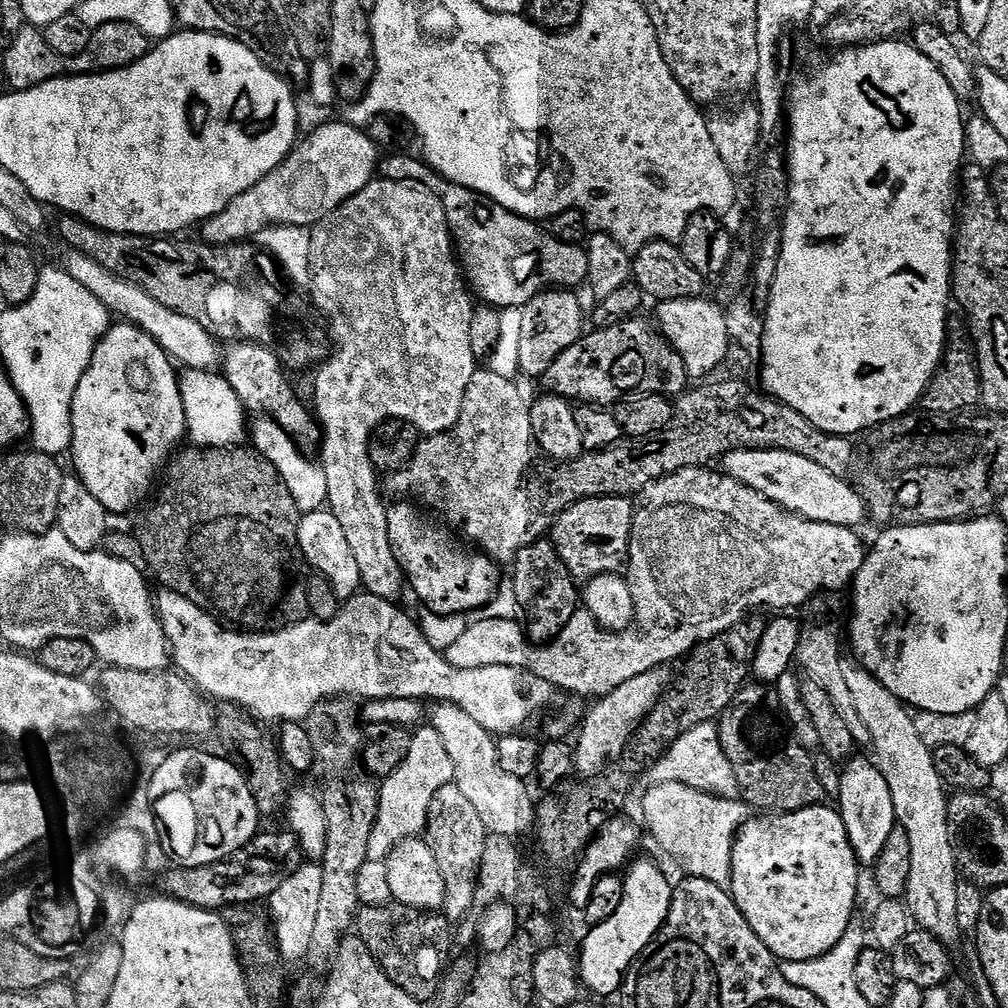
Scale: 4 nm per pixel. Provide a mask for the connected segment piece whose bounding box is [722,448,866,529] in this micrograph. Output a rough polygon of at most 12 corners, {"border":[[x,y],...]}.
{"border":[[730,452],[722,468],[807,520],[854,529],[866,505],[802,454]]}

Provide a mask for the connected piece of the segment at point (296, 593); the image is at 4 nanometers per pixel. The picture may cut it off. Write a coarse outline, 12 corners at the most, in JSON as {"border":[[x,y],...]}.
{"border":[[188,446],[136,528],[221,624],[309,615],[301,510],[252,446]]}

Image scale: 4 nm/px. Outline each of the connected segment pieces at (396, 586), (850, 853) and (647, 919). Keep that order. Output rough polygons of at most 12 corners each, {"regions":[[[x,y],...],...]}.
{"regions":[[[427,187],[311,229],[314,415],[363,591],[396,602],[368,444],[455,426],[474,296]],[[835,807],[760,814],[730,891],[777,961],[820,959],[862,865]],[[639,860],[622,906],[587,929],[579,978],[615,997],[660,933],[673,881]]]}

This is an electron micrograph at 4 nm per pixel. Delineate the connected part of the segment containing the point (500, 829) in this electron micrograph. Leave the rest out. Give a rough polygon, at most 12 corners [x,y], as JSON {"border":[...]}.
{"border":[[456,704],[430,712],[454,780],[491,835],[535,827],[529,785]]}

